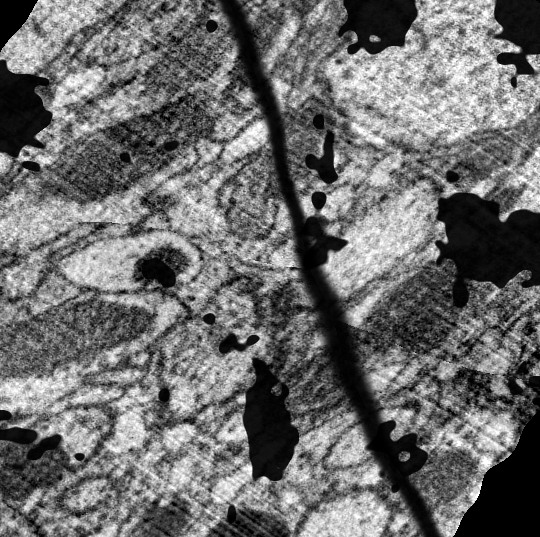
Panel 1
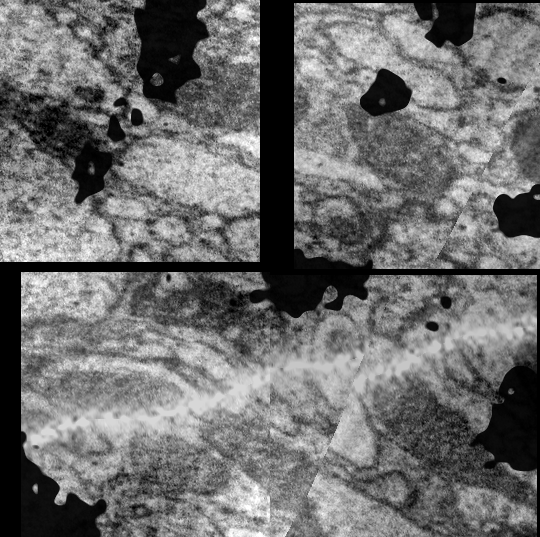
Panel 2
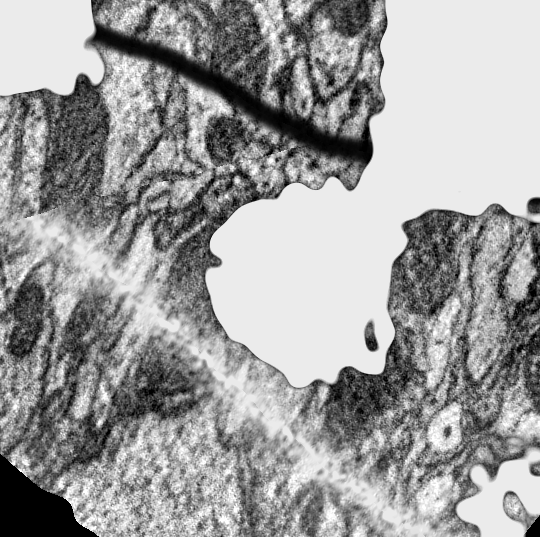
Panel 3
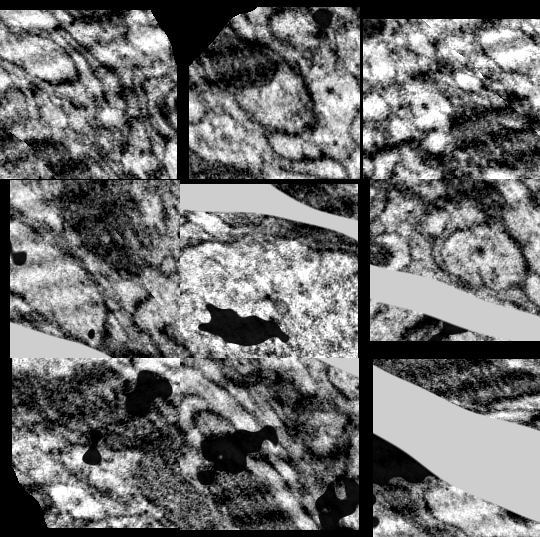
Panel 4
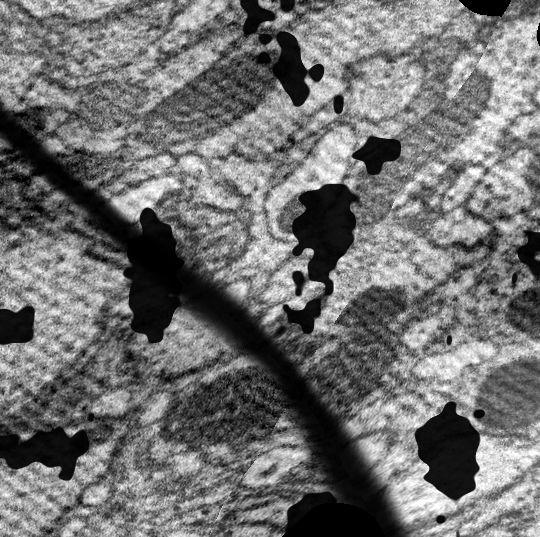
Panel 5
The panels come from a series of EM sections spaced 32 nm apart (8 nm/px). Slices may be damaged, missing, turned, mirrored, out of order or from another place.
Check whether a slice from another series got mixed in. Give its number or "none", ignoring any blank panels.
none

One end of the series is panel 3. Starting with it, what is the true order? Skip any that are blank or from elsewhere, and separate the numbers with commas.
3, 5, 1, 2, 4

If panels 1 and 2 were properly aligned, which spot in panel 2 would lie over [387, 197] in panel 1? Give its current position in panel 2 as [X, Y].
[146, 191]

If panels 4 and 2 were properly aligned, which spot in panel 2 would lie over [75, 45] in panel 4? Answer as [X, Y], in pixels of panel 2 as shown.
[355, 13]

